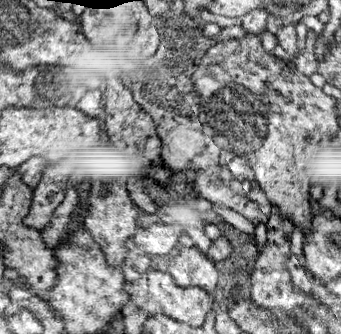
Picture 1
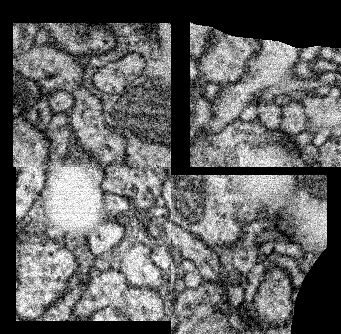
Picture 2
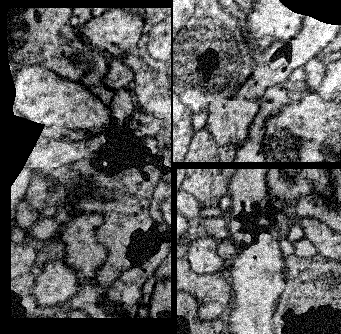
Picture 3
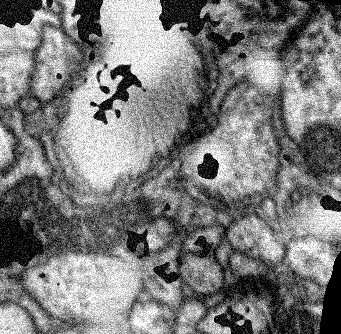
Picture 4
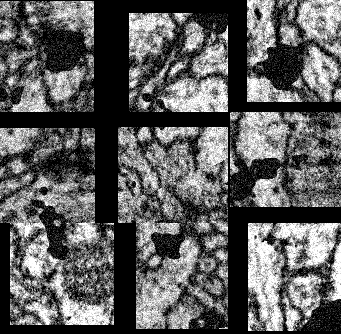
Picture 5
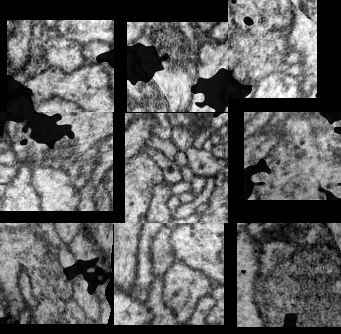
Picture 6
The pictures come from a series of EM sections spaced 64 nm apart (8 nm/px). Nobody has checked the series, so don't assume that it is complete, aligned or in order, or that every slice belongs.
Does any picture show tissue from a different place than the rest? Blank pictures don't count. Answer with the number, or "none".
4

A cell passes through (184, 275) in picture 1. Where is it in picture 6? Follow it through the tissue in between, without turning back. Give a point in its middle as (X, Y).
(61, 52)

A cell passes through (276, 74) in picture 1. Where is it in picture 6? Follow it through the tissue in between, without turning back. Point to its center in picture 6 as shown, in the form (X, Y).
(129, 205)

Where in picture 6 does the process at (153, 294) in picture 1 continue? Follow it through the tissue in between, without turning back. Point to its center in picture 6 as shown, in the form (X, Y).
(89, 87)

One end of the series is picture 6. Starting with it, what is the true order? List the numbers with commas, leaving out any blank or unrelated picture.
6, 5, 3, 2, 1

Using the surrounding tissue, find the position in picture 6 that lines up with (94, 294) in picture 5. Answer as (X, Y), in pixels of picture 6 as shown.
(178, 67)

